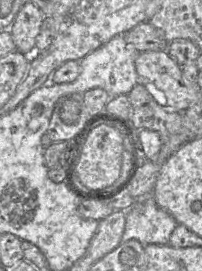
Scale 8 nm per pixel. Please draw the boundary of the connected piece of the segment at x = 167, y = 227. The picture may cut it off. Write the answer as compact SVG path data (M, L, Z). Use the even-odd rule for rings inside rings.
M141 195L126 211L122 242L136 239L143 246L167 245L177 225L175 218L159 207L152 195Z

